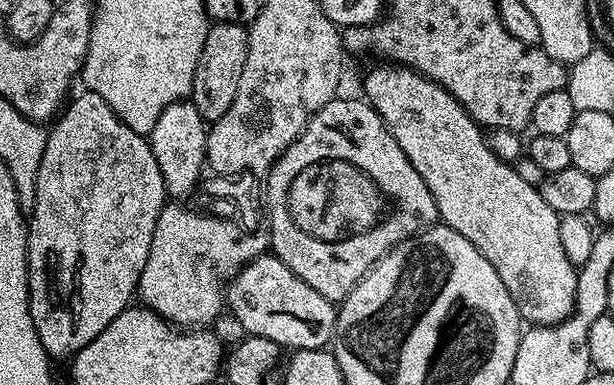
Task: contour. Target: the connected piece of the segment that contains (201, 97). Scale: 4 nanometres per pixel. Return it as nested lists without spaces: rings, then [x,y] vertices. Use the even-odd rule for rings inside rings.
[[[216,21],[207,30],[205,47],[201,47],[201,59],[197,59],[197,71],[193,71],[189,100],[208,123],[221,119],[221,115],[229,111],[233,99],[237,99],[237,87],[241,83],[241,71],[245,71],[245,59],[249,51],[248,32],[248,26],[228,21]]]

